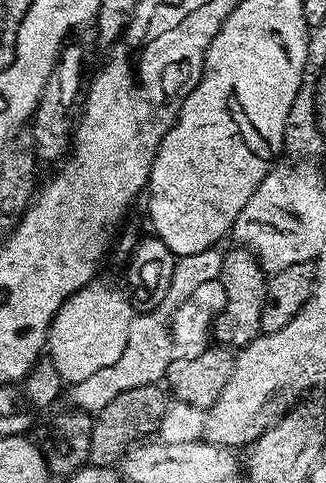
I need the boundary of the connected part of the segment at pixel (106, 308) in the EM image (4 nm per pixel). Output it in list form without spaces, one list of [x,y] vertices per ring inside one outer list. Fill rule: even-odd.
[[[92,284],[63,302],[48,331],[50,361],[66,383],[74,384],[115,364],[128,343],[129,328],[135,317],[128,295],[113,286]]]

